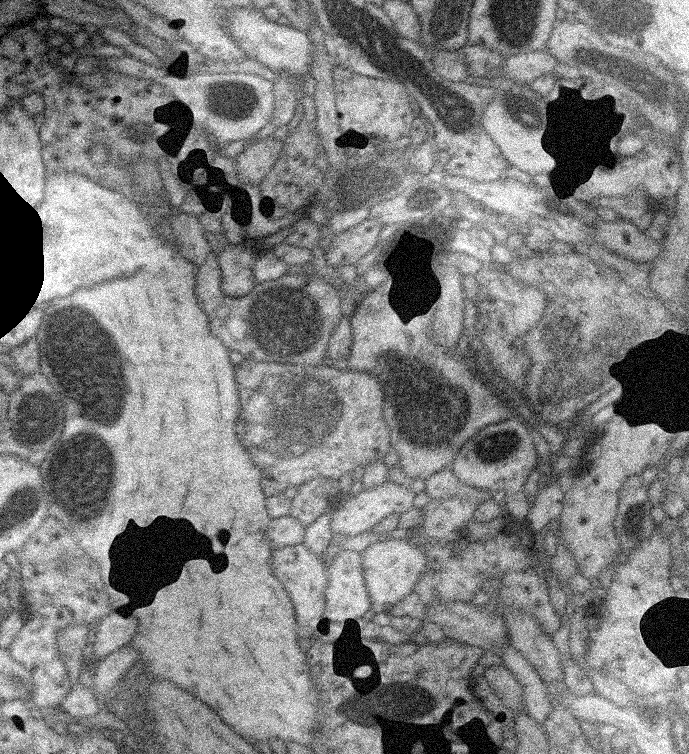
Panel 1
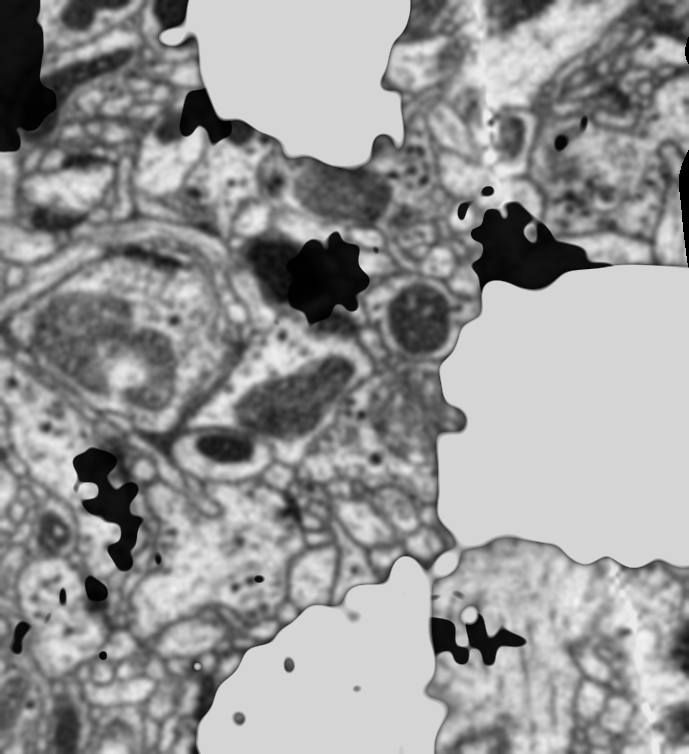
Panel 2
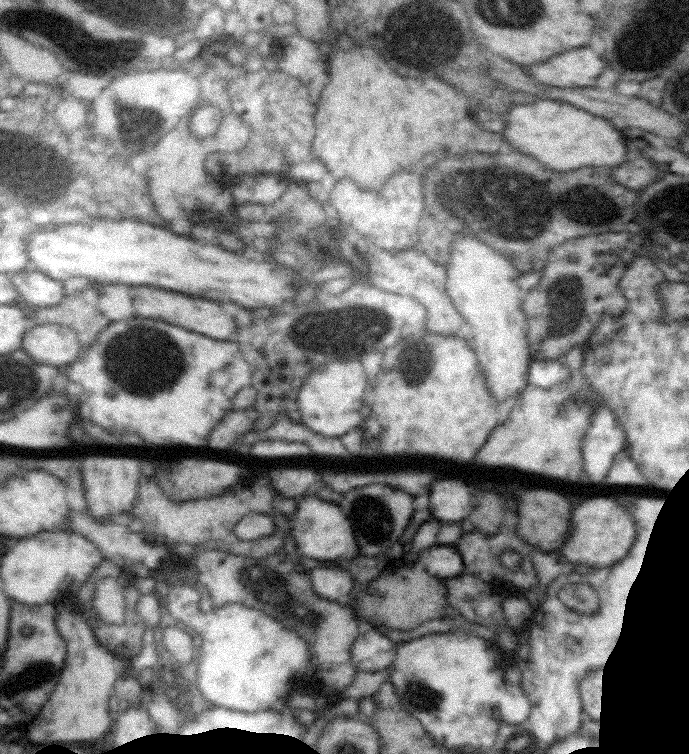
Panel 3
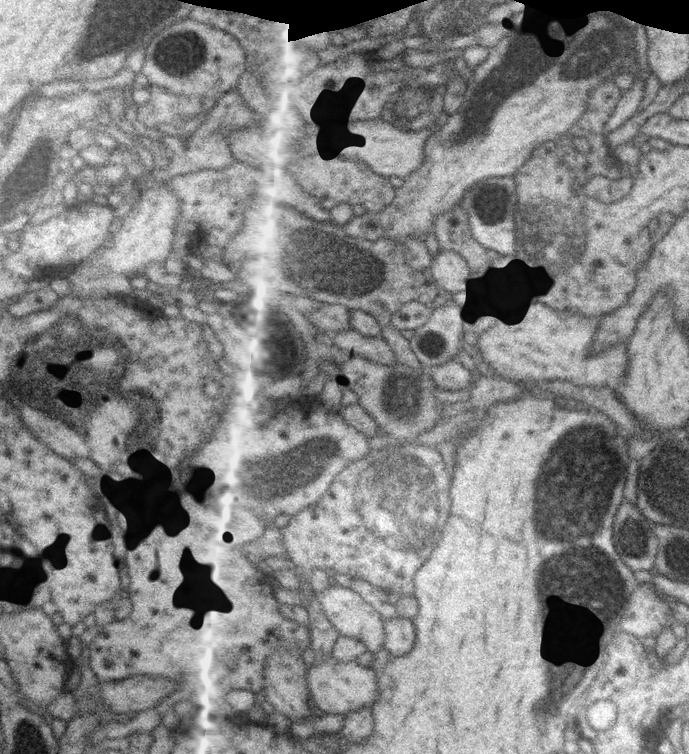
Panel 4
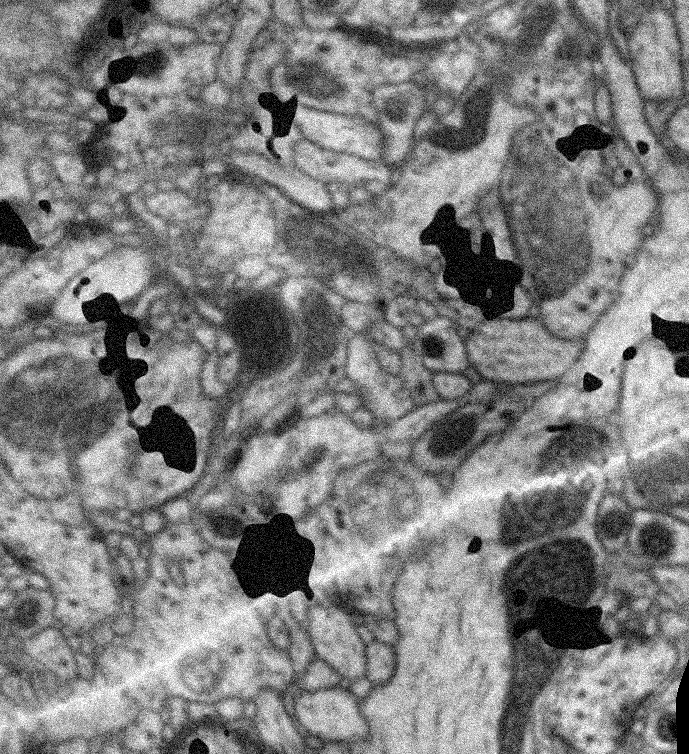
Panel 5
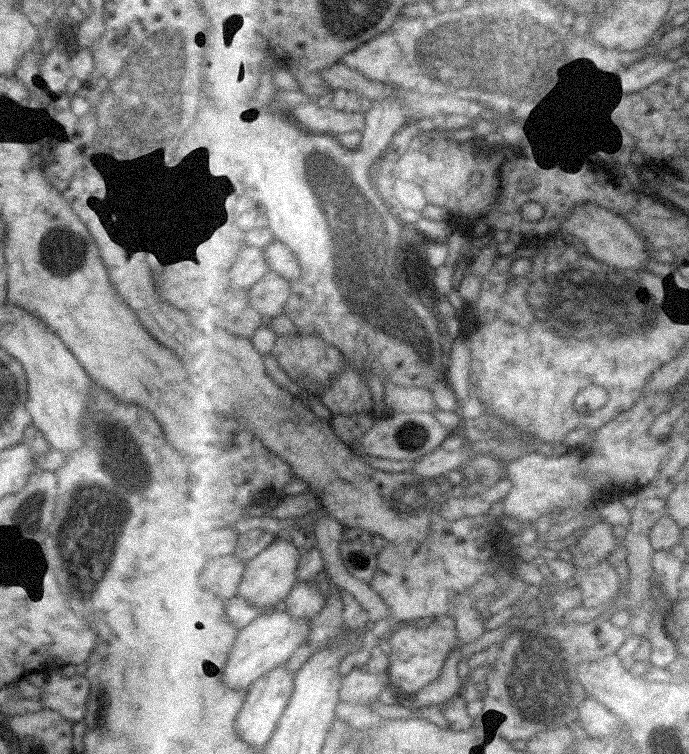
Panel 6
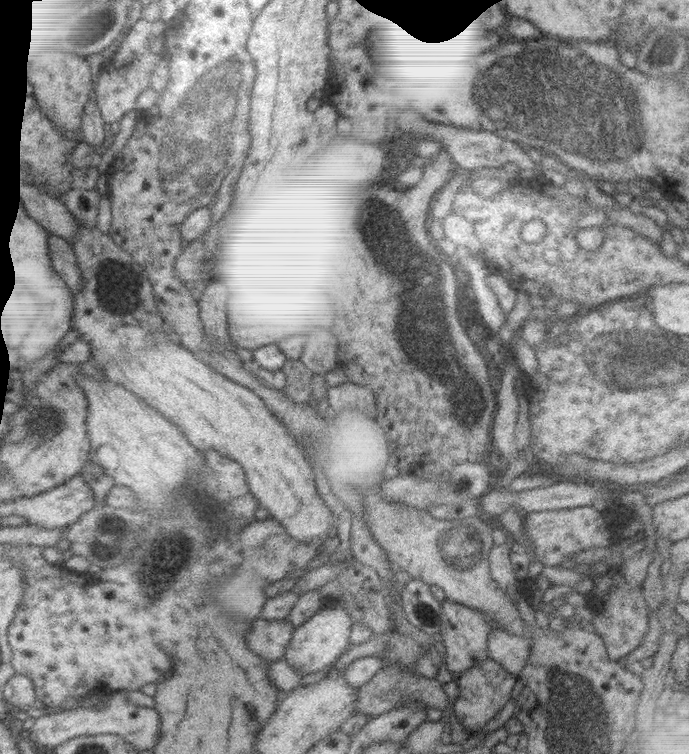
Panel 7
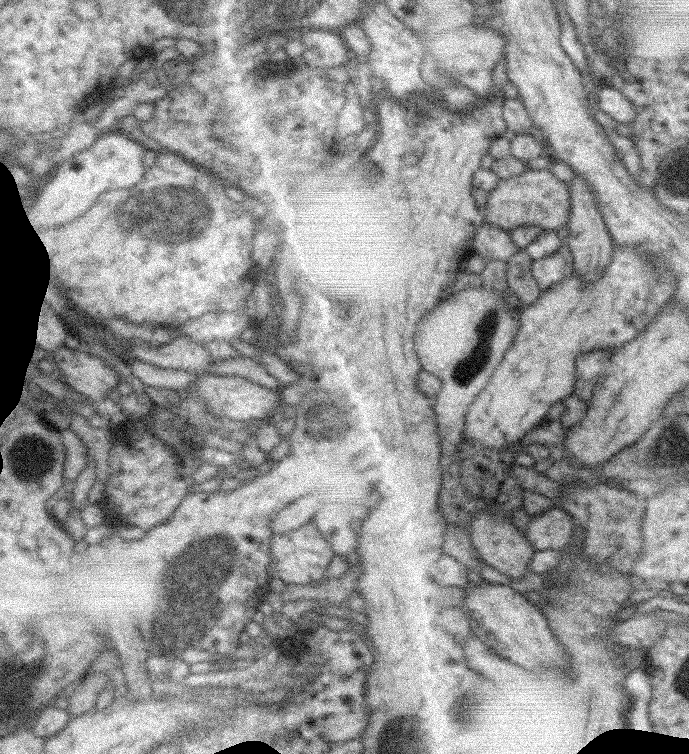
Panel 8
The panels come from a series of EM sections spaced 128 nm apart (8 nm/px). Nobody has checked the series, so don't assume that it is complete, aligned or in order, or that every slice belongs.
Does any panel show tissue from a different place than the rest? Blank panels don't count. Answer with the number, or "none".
3

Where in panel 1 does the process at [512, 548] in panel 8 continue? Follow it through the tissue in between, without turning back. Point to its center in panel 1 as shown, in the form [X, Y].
[359, 516]

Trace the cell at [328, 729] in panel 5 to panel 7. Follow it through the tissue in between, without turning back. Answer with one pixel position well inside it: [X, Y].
[311, 712]

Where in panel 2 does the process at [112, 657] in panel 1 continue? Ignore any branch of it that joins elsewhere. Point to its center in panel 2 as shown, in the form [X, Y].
[590, 697]

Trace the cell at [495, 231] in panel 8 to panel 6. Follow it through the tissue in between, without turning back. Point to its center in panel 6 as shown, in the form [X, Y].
[268, 297]

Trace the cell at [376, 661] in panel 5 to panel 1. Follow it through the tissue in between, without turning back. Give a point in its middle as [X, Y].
[285, 531]

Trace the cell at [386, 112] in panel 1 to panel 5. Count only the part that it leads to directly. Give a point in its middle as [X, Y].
[320, 164]

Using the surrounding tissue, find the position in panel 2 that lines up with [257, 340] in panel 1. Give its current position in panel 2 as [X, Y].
[441, 337]

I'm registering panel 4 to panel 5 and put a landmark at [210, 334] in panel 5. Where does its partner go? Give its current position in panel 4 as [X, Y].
[215, 321]

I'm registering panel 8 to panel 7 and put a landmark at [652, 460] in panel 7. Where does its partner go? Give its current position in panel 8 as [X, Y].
[131, 322]

